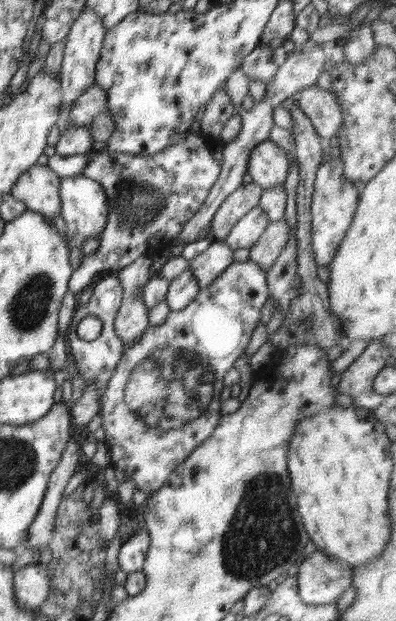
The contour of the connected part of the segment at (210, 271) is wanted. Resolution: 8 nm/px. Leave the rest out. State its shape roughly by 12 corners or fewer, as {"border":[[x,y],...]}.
{"border":[[216,241],[188,261],[200,289],[229,265],[233,251]]}

